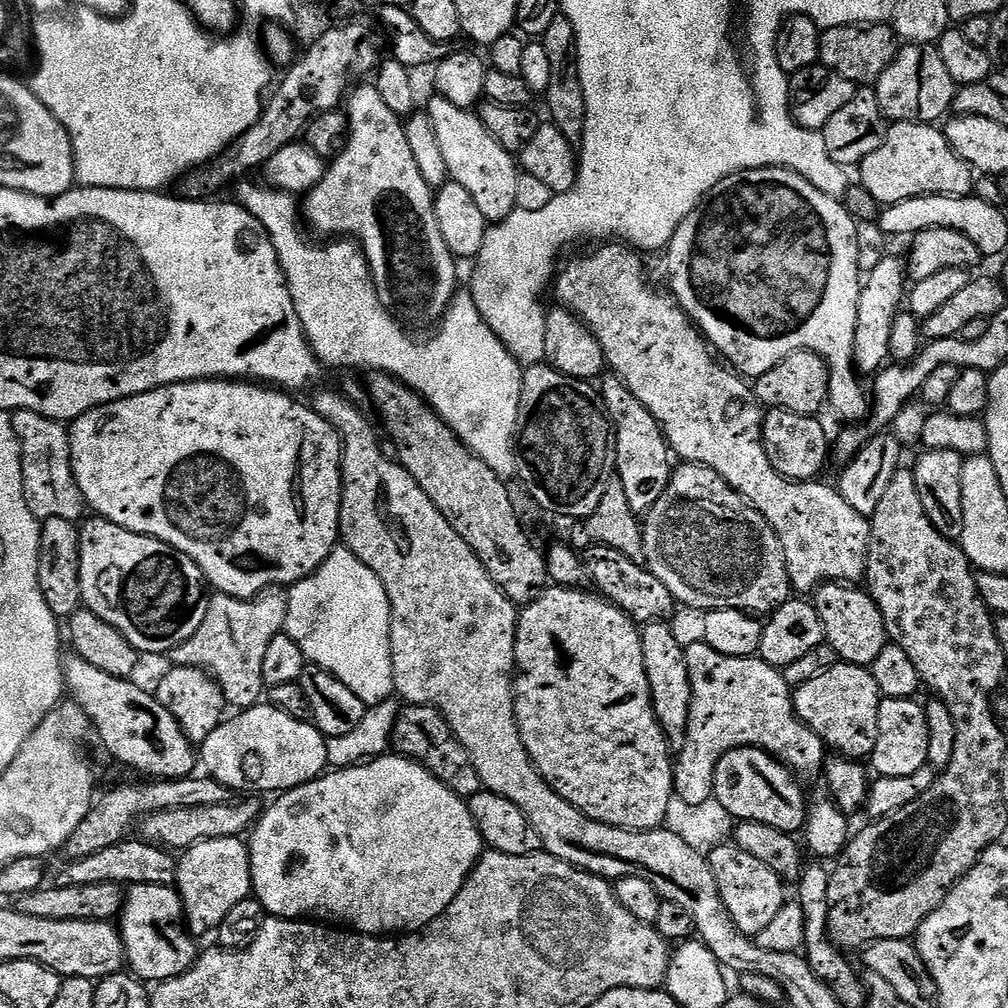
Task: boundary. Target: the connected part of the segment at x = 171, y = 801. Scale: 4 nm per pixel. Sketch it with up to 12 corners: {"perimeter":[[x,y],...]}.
{"perimeter":[[200,774],[126,784],[97,799],[64,843],[69,861],[129,835],[152,813],[224,805]]}

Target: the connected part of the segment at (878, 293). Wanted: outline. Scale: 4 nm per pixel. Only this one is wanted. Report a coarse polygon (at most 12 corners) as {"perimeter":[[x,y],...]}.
{"perimeter":[[886,254],[858,298],[854,368],[889,363],[906,300],[906,264]]}

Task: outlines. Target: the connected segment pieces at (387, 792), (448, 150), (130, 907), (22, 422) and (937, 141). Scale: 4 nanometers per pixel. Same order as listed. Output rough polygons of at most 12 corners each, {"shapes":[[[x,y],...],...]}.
{"shapes":[[[404,756],[267,805],[272,918],[419,932],[482,855],[465,797]],[[426,104],[451,180],[489,222],[517,209],[517,161],[479,115]],[[131,885],[118,927],[131,975],[196,963],[175,887]],[[15,409],[30,514],[79,521],[69,429]],[[893,123],[858,165],[881,206],[967,196],[974,169],[939,127]]]}

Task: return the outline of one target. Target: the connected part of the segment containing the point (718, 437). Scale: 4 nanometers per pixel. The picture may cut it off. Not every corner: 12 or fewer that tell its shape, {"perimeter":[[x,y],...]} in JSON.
{"perimeter":[[637,249],[554,289],[681,461],[767,518],[797,593],[863,581],[869,517],[778,475],[749,381]]}

